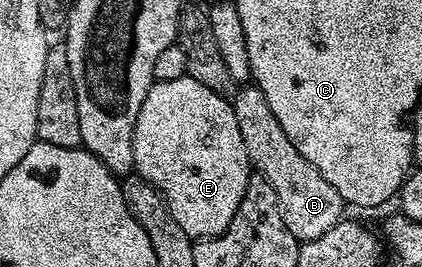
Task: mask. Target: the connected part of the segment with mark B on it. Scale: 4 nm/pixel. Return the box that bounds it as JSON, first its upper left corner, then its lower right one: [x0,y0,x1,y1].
[232,84,344,243]

